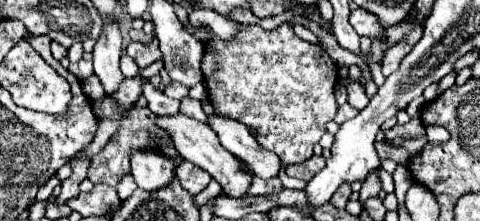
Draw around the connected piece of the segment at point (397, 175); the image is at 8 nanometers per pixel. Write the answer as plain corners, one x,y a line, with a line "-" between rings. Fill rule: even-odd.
398,165
398,168
393,173
395,185
394,193
397,197
399,205
405,205
406,192
412,185
413,181
406,166

